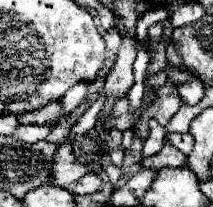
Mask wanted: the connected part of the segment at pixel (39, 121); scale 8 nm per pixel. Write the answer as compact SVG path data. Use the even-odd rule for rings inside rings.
M51 101L41 109L21 113L19 123L23 123L23 125L45 125L45 123L51 123L53 119L57 119L59 111L61 111L61 101Z

